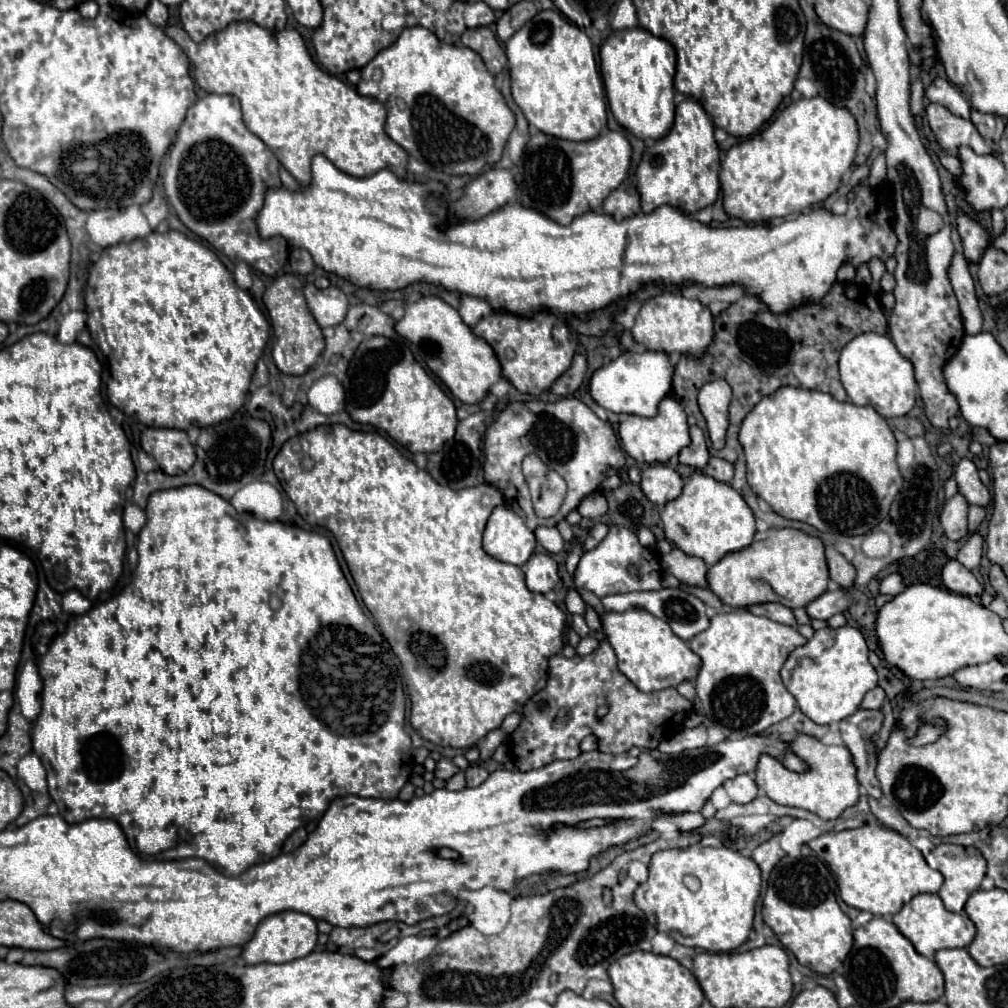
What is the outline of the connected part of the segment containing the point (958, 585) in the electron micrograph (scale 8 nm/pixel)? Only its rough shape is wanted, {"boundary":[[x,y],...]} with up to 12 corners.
{"boundary":[[948,561],[942,581],[952,593],[978,599],[984,587],[970,569]]}

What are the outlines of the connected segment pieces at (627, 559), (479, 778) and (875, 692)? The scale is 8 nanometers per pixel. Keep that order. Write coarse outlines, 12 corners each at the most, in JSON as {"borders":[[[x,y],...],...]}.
{"borders":[[[626,527],[586,551],[574,585],[596,597],[658,591],[660,557]],[[482,765],[466,769],[470,787],[478,787],[488,779],[488,771]],[[882,687],[866,693],[860,707],[880,709],[886,699]]]}

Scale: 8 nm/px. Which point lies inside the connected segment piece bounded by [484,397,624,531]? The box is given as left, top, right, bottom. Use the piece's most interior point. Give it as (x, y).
(568, 436)

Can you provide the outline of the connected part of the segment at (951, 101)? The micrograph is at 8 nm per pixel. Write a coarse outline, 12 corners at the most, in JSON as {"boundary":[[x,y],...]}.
{"boundary":[[934,79],[926,89],[932,103],[970,119],[964,95],[946,79]]}

